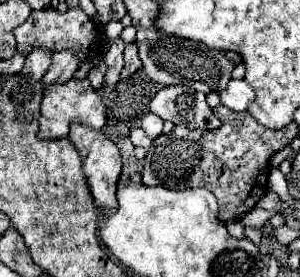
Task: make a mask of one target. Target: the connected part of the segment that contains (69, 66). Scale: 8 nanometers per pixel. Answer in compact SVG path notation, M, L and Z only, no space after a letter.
M71 50L55 52L51 56L51 66L43 76L43 86L67 82L77 68L79 68L79 60L75 58L75 54L71 54Z

